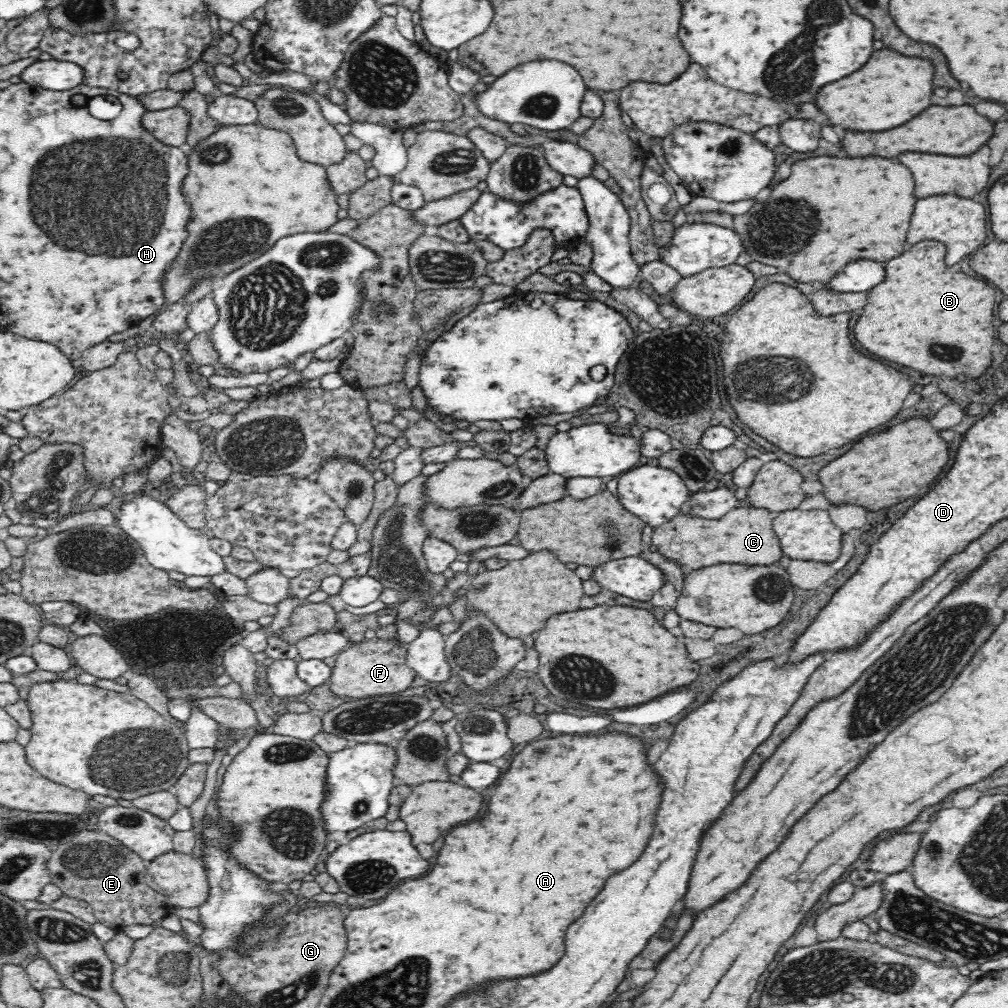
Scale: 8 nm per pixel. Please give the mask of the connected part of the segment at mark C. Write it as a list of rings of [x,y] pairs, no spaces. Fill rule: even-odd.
[[[739,507],[716,520],[676,515],[672,520],[656,527],[651,542],[658,546],[658,552],[662,556],[673,558],[686,570],[696,570],[712,564],[772,566],[784,554],[778,535],[773,530],[770,513],[768,509]]]

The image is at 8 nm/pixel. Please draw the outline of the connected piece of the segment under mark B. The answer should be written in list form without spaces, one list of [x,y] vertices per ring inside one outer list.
[[[925,240],[912,246],[902,256],[886,262],[886,280],[868,292],[864,314],[856,320],[856,340],[874,356],[914,368],[922,374],[956,374],[982,376],[992,364],[994,346],[994,290],[982,280],[970,278],[962,272],[950,272],[944,264],[946,247],[942,242]]]

